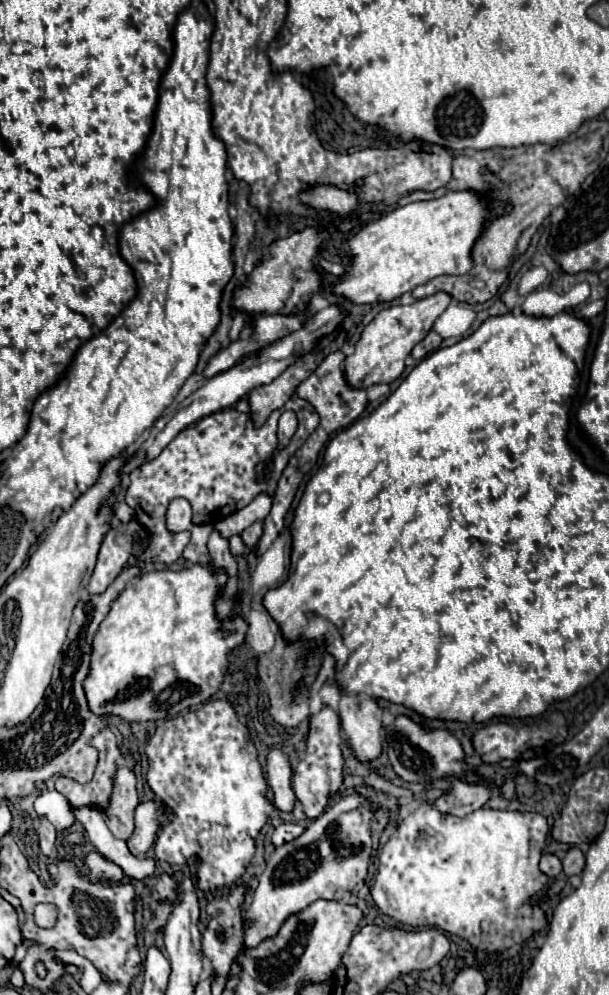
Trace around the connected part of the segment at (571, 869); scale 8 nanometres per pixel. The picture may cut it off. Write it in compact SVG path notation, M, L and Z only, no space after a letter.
M571 848L569 852L567 852L567 856L565 856L565 874L569 876L569 874L581 874L581 870L583 870L583 866L585 866L585 856L583 856L583 852L579 850L579 848Z

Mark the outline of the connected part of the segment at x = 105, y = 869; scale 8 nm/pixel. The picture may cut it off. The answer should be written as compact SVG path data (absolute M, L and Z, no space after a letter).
M95 852L85 854L83 862L89 866L89 876L91 876L93 880L107 878L107 880L111 880L111 882L117 882L117 880L123 880L123 876L125 876L123 870L121 870L117 864L105 860L101 854L95 854Z

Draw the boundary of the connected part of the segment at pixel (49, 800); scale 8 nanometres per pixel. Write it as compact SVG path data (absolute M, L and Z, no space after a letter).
M47 790L43 792L37 800L35 800L35 810L39 816L47 818L51 824L55 824L55 828L59 830L59 834L63 834L65 830L69 830L71 822L75 820L73 810L67 802L67 798L63 794L59 794L57 790Z

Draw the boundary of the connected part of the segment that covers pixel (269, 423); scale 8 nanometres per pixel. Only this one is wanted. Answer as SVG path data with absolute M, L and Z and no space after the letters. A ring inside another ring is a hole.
M293 394L291 400L281 410L273 412L261 428L253 424L251 414L237 412L235 408L225 408L183 428L157 458L139 464L129 474L125 502L135 510L137 522L145 530L149 530L153 538L149 550L143 554L145 562L171 564L183 554L185 546L189 543L189 531L169 532L169 528L163 526L163 512L167 510L171 500L185 498L191 504L193 524L215 524L221 518L245 508L257 494L273 494L277 476L281 476L291 456L302 445L302 441L319 426L319 422L317 410L307 400L301 400L297 394ZM285 410L295 410L299 424L289 445L279 448L277 420ZM261 462L267 464L263 478L257 472L257 464Z

